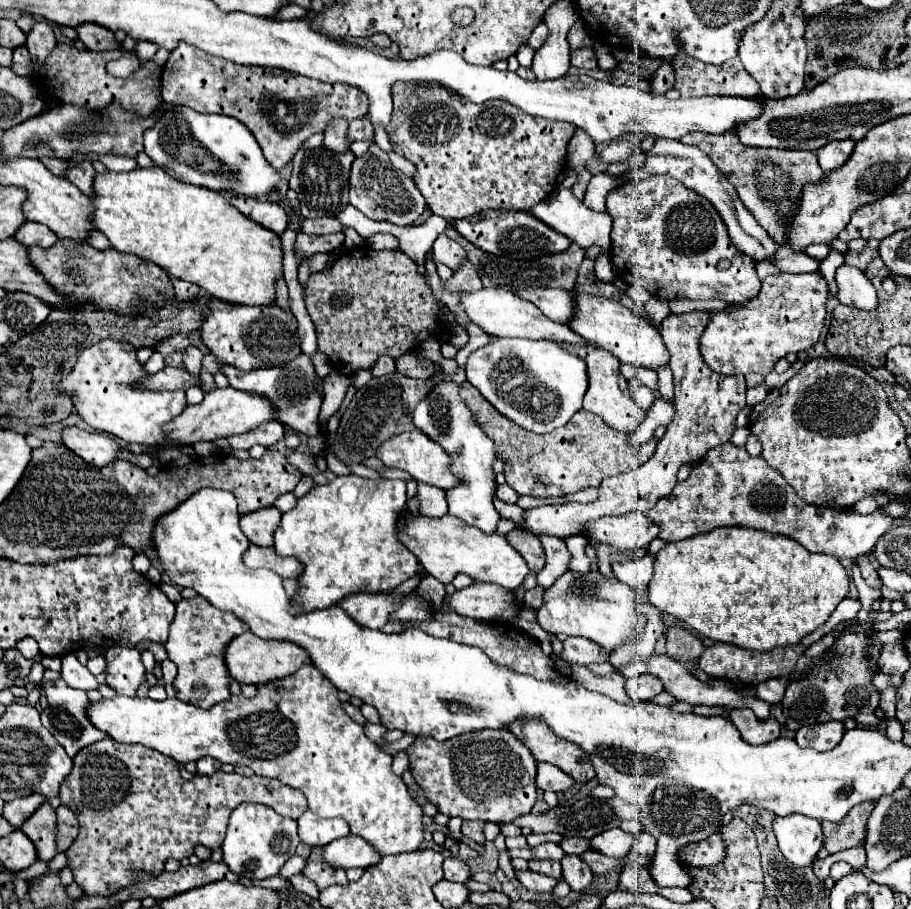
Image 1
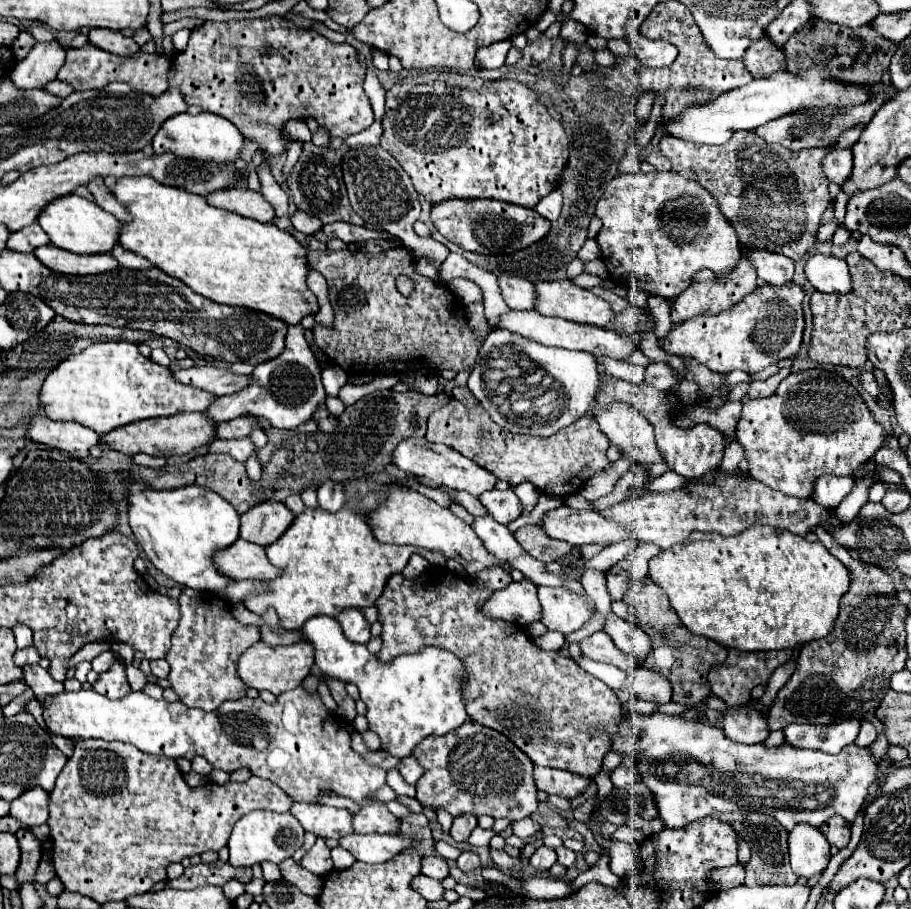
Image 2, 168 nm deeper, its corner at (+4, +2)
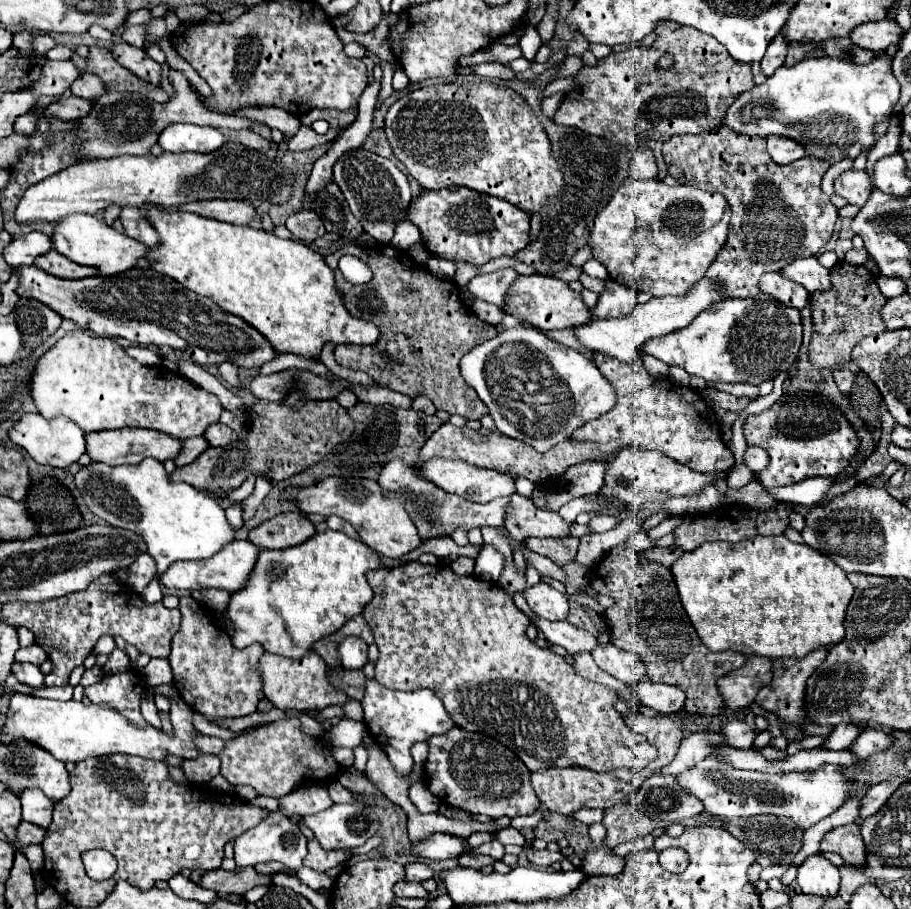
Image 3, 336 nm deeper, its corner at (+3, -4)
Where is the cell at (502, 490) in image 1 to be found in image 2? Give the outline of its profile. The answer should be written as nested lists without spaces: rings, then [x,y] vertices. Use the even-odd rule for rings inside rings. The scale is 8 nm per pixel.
[[[512,488],[504,490],[504,492],[500,492],[500,490],[484,492],[478,500],[486,506],[486,510],[492,514],[492,518],[500,524],[508,524],[520,516],[520,500]]]

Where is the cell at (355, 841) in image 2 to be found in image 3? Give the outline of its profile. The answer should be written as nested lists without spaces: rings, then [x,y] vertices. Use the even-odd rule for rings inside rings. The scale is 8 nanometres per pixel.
[[[433,834],[425,838],[421,844],[409,844],[411,854],[419,854],[431,860],[457,858],[463,850],[465,850],[465,840],[451,834]]]

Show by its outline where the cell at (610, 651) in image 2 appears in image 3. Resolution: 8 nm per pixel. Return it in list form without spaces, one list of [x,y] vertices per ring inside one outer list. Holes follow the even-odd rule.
[[[613,644],[597,646],[593,652],[593,660],[601,670],[611,674],[613,678],[625,682],[627,686],[635,686],[645,676],[643,660],[627,650],[619,650]]]

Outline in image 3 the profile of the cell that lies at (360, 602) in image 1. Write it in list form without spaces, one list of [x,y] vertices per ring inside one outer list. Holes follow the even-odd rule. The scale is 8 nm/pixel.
[[[349,636],[339,644],[339,656],[345,670],[357,670],[367,664],[367,644],[361,638]]]

